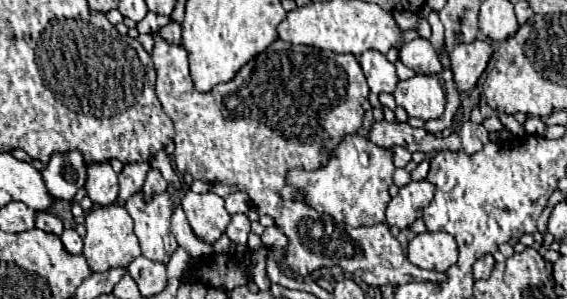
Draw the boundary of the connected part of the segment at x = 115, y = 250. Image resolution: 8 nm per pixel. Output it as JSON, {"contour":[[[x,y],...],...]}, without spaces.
{"contour":[[[118,205],[94,207],[86,215],[84,225],[88,231],[84,237],[84,257],[92,273],[104,273],[116,267],[128,267],[136,257],[140,257],[140,245],[132,229],[132,217],[124,207],[118,207]]]}

